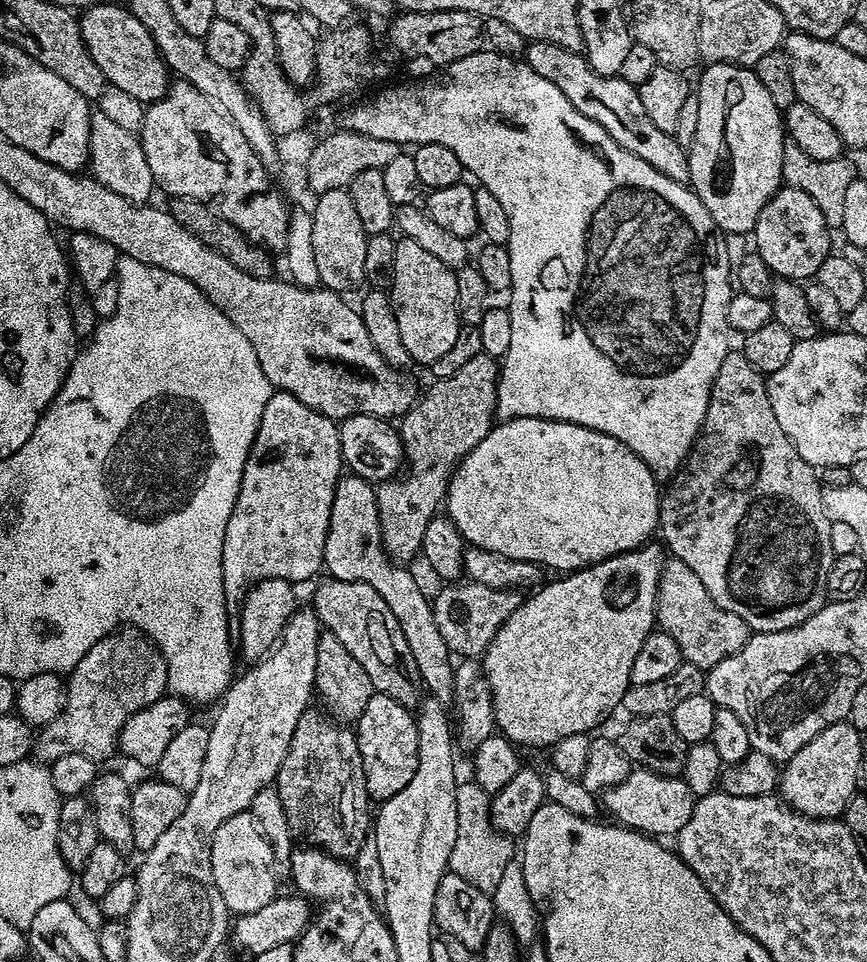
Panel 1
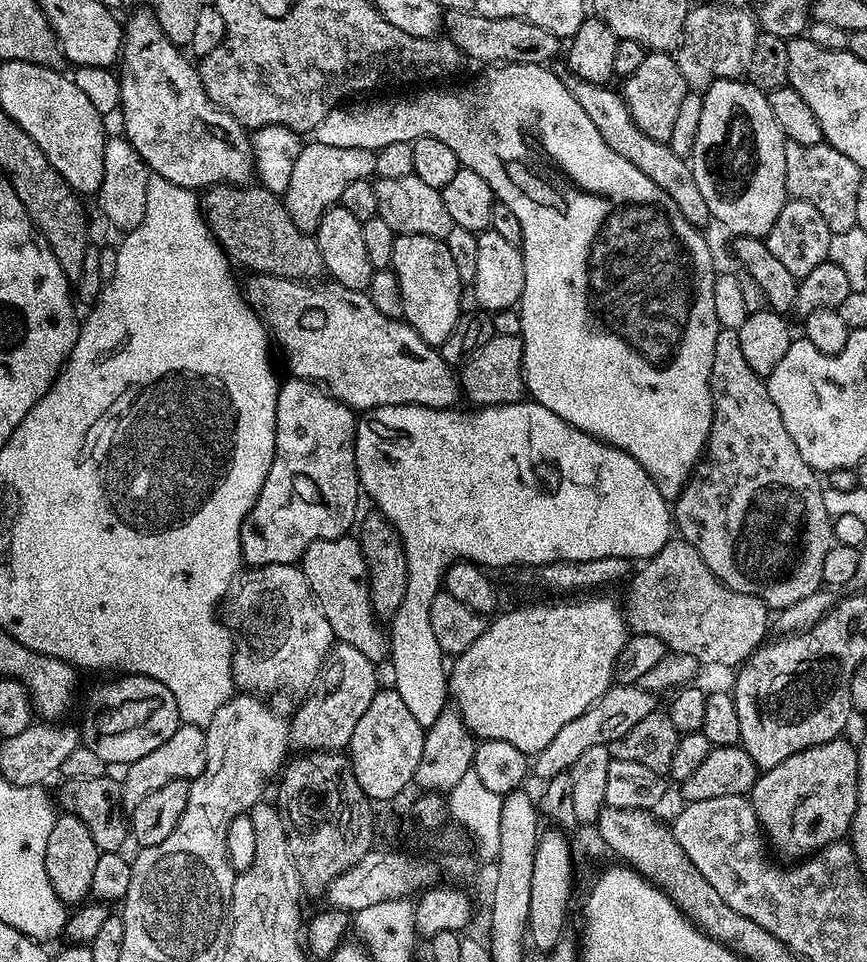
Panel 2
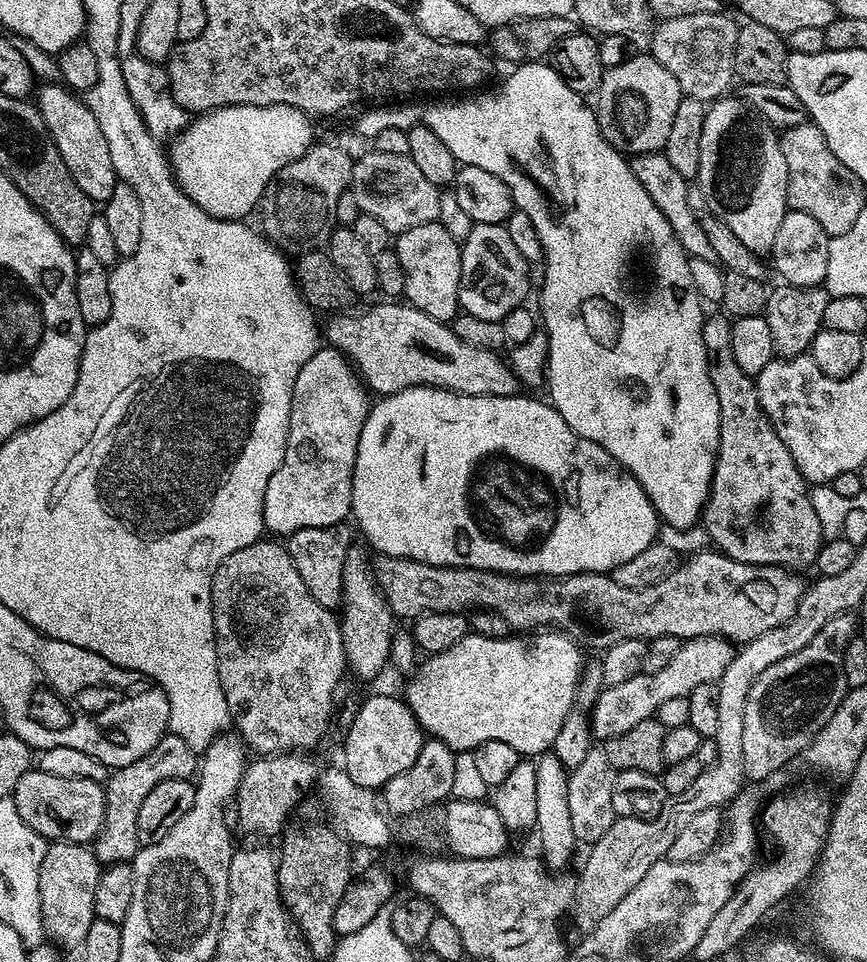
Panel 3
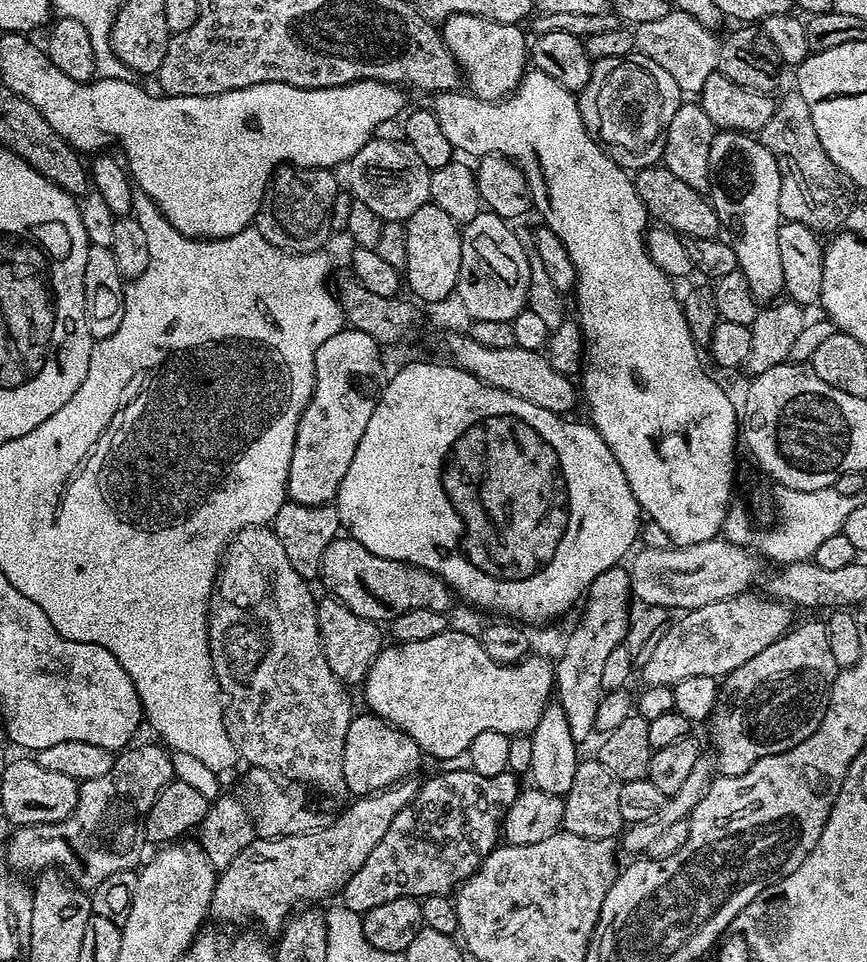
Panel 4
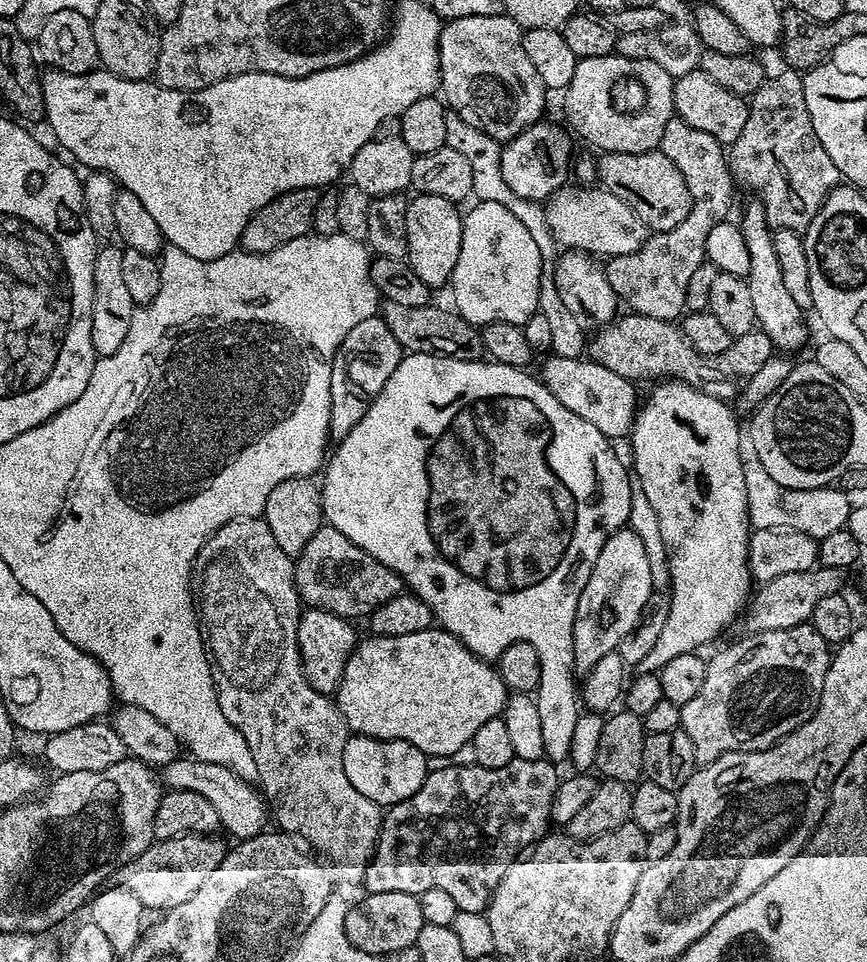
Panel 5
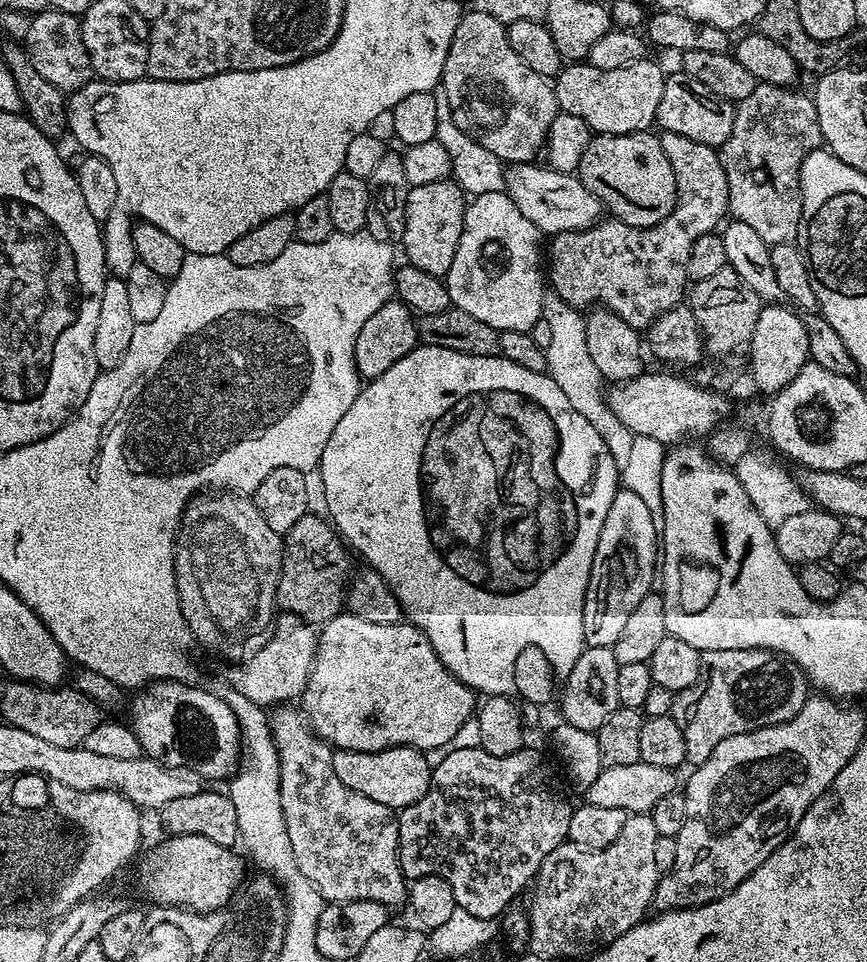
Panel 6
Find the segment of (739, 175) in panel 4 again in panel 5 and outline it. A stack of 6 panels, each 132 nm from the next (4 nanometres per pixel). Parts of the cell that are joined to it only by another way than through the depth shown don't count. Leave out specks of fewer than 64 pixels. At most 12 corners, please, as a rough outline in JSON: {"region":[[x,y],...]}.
{"region":[[758,202],[738,220],[759,331],[792,354],[808,340],[805,309],[782,282],[773,229]]}

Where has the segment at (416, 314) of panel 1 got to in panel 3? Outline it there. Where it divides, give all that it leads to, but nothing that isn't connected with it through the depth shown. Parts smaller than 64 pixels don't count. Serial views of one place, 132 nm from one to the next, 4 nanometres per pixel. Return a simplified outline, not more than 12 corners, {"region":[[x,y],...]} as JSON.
{"region":[[438,222],[399,233],[403,299],[435,320],[461,311],[461,241]]}

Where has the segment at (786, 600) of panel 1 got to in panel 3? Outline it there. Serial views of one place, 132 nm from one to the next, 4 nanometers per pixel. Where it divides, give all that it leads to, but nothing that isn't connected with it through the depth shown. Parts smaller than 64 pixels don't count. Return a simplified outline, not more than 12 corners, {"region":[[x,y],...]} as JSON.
{"region":[[705,315],[720,441],[702,525],[743,564],[815,565],[804,475]]}

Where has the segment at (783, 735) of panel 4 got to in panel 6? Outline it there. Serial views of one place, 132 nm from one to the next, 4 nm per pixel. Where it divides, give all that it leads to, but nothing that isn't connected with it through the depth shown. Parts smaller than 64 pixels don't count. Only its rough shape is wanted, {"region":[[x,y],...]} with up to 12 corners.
{"region":[[766,648],[701,652],[670,715],[686,761],[794,718],[808,678]]}

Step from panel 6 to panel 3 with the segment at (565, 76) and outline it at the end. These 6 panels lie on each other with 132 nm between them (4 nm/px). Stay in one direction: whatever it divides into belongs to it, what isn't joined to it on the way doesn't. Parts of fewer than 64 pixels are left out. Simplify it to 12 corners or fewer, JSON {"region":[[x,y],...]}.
{"region":[[651,54],[604,69],[594,104],[621,154],[661,151],[682,93]]}

